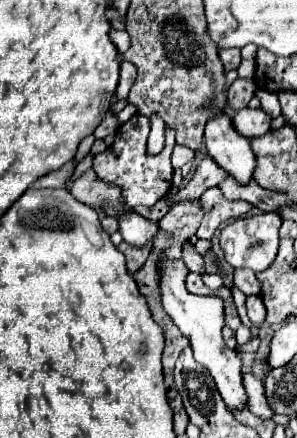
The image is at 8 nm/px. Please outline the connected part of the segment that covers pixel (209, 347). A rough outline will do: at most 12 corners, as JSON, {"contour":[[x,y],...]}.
{"contour":[[160,253],[162,307],[188,337],[228,409],[242,409],[242,363],[222,339],[224,301],[186,289]]}

